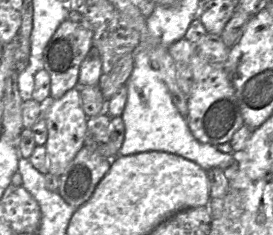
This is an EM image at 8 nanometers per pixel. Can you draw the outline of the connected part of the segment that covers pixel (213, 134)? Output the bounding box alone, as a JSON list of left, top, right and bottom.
[168,39,244,146]

